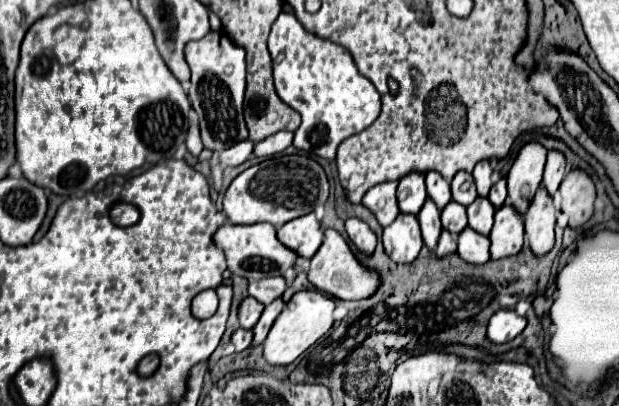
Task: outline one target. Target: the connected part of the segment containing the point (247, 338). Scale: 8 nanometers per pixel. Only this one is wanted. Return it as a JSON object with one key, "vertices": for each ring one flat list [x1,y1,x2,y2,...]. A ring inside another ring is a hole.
{"vertices":[[243,328,235,330,233,336,231,336,231,342,235,346,235,352,243,352,245,348,249,348,251,346,251,340,253,340,253,332,251,330,243,330]]}

